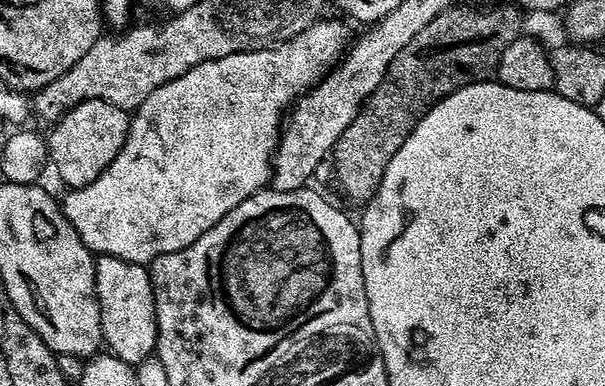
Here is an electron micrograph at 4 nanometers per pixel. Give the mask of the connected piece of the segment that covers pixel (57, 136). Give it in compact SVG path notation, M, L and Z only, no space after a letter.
M83 100L67 111L64 116L54 121L50 125L51 133L46 133L45 139L50 167L52 169L55 167L56 174L67 183L68 189L89 186L89 182L96 180L105 170L105 166L109 166L109 162L113 162L113 158L117 158L130 125L129 114L124 108L118 108L104 100Z

